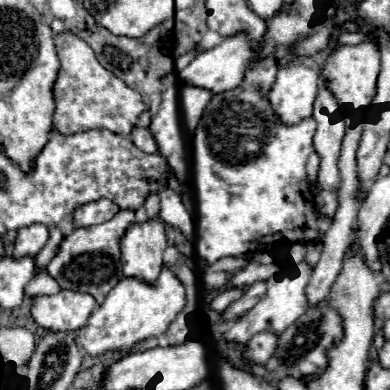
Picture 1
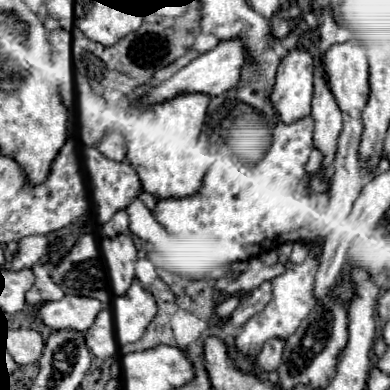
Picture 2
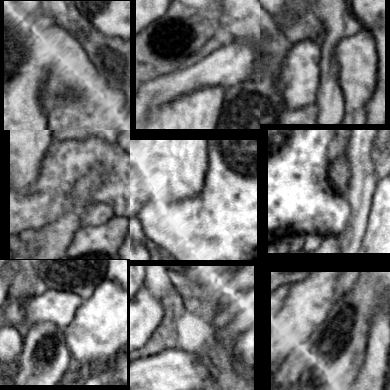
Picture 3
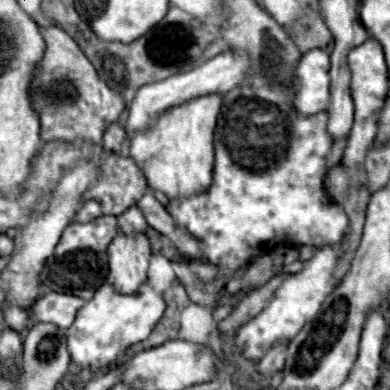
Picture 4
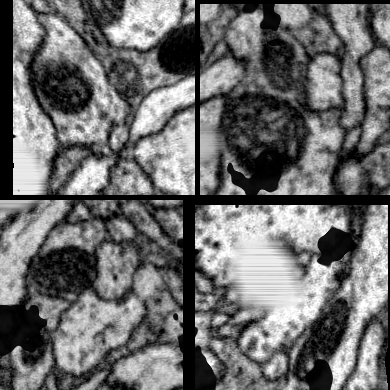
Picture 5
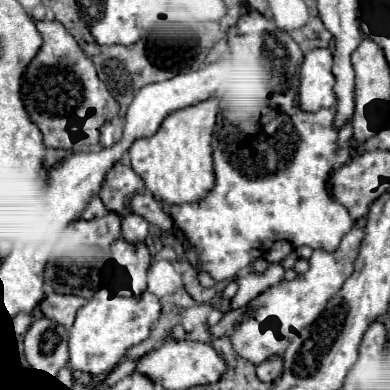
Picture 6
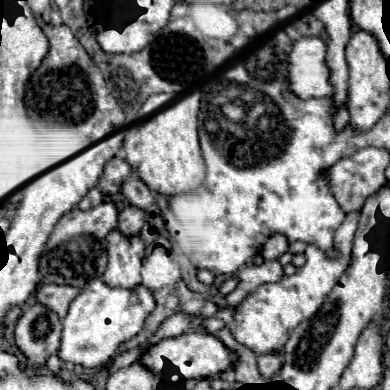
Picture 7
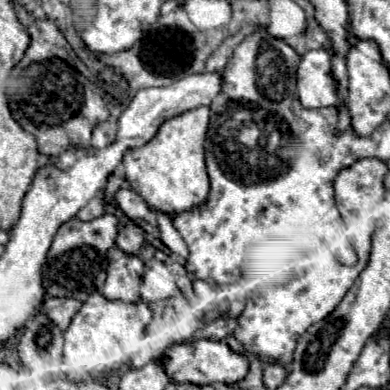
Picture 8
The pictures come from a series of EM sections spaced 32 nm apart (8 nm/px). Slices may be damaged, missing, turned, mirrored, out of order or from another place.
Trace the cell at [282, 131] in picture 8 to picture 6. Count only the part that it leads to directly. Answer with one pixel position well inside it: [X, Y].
[271, 187]

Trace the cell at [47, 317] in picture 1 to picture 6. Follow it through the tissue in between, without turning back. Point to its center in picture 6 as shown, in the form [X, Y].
[62, 309]

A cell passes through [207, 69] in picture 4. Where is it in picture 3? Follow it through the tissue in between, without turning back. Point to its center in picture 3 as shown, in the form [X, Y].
[232, 64]

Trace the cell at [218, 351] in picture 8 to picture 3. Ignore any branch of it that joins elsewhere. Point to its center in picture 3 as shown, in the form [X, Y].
[166, 378]

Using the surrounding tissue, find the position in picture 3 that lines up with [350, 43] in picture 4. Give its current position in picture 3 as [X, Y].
[341, 34]

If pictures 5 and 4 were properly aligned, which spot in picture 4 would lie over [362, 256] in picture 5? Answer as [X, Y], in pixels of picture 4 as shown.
[364, 253]

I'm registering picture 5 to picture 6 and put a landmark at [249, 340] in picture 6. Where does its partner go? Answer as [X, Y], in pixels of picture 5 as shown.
[255, 342]

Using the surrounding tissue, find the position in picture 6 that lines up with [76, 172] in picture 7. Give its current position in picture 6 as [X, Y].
[81, 180]

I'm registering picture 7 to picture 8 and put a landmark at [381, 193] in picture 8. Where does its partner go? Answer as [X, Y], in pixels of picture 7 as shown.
[380, 182]

